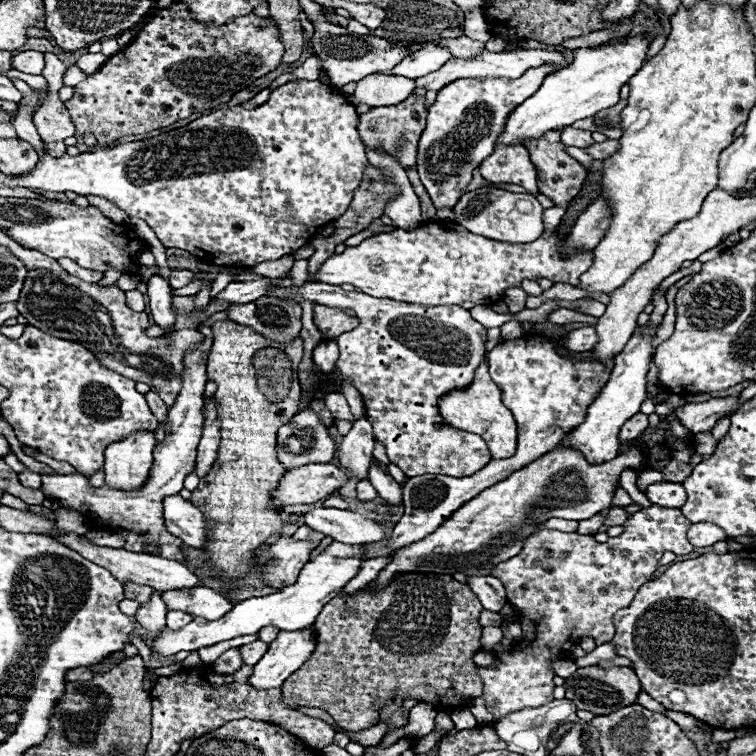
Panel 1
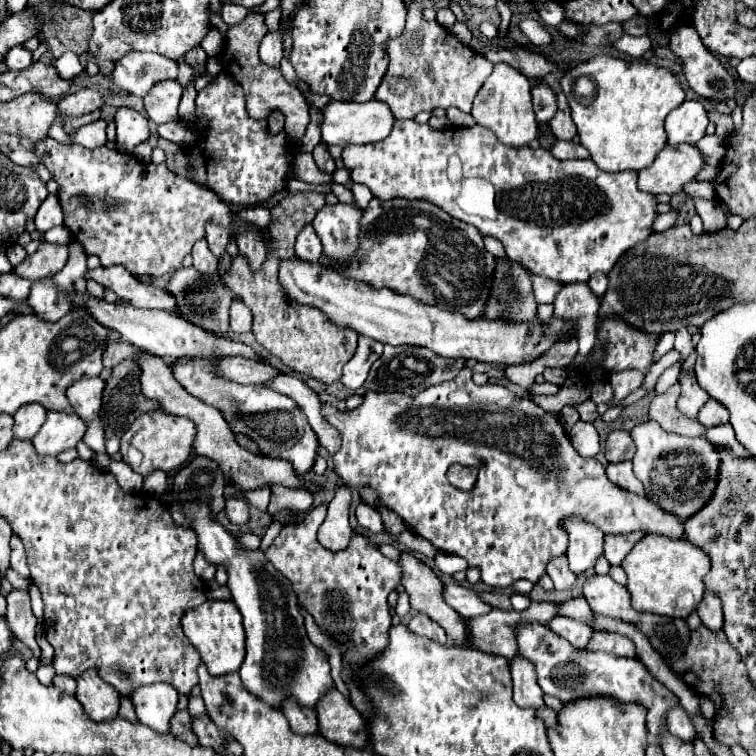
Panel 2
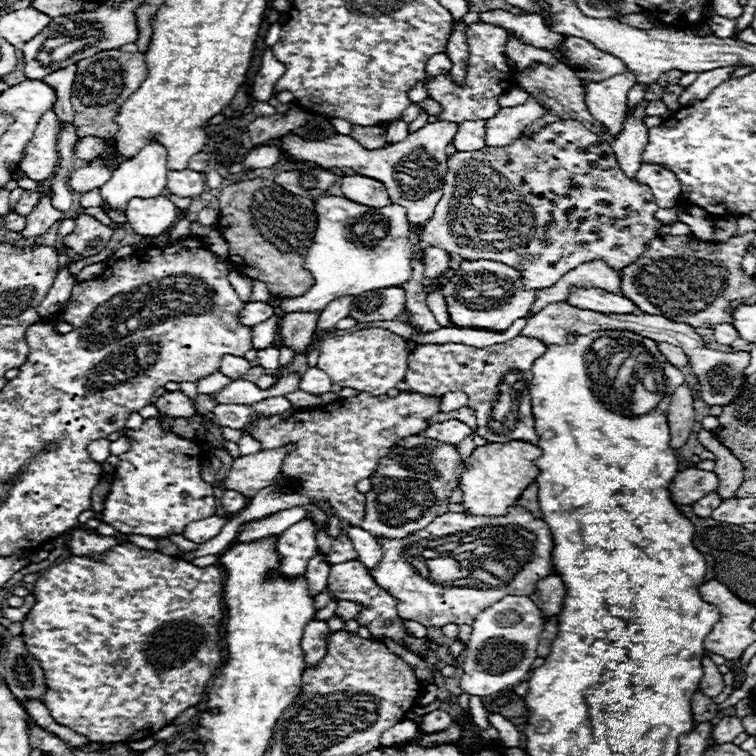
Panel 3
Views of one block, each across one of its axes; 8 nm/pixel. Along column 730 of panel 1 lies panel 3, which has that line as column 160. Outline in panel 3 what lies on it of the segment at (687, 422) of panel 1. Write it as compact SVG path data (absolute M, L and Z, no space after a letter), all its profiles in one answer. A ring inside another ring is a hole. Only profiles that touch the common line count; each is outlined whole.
M182 390L166 392L164 396L160 396L156 400L156 408L160 410L160 414L178 416L178 418L190 418L196 414L196 406L190 402L190 398Z

